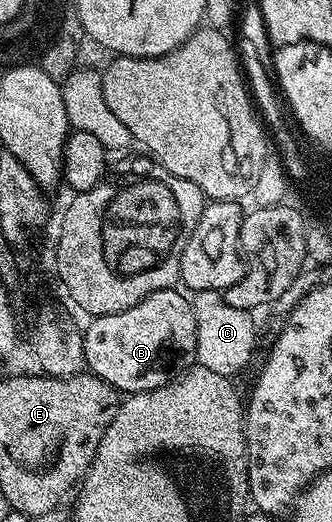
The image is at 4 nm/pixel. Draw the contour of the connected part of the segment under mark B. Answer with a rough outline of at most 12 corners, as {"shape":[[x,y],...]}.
{"shape":[[182,290],[96,315],[86,370],[120,393],[164,387],[196,366]]}

